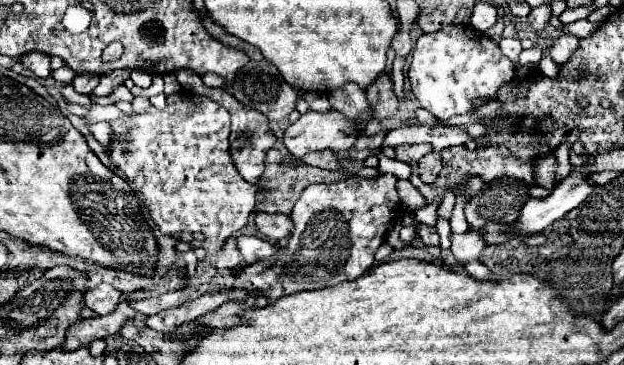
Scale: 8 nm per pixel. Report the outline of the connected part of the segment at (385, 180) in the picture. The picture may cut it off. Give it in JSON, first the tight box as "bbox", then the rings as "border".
{"bbox":[146,173,400,333],"border":[[[378,173],[376,177],[354,175],[338,183],[308,185],[292,209],[294,231],[278,241],[280,253],[272,261],[248,265],[234,281],[232,289],[206,293],[200,299],[188,301],[176,309],[160,311],[146,319],[146,325],[160,333],[174,333],[182,323],[194,321],[198,315],[214,311],[230,299],[246,299],[248,293],[262,293],[270,299],[280,299],[306,289],[332,287],[342,281],[352,281],[364,275],[374,265],[376,249],[386,239],[386,231],[400,209],[396,189],[398,177],[392,173]]]}

